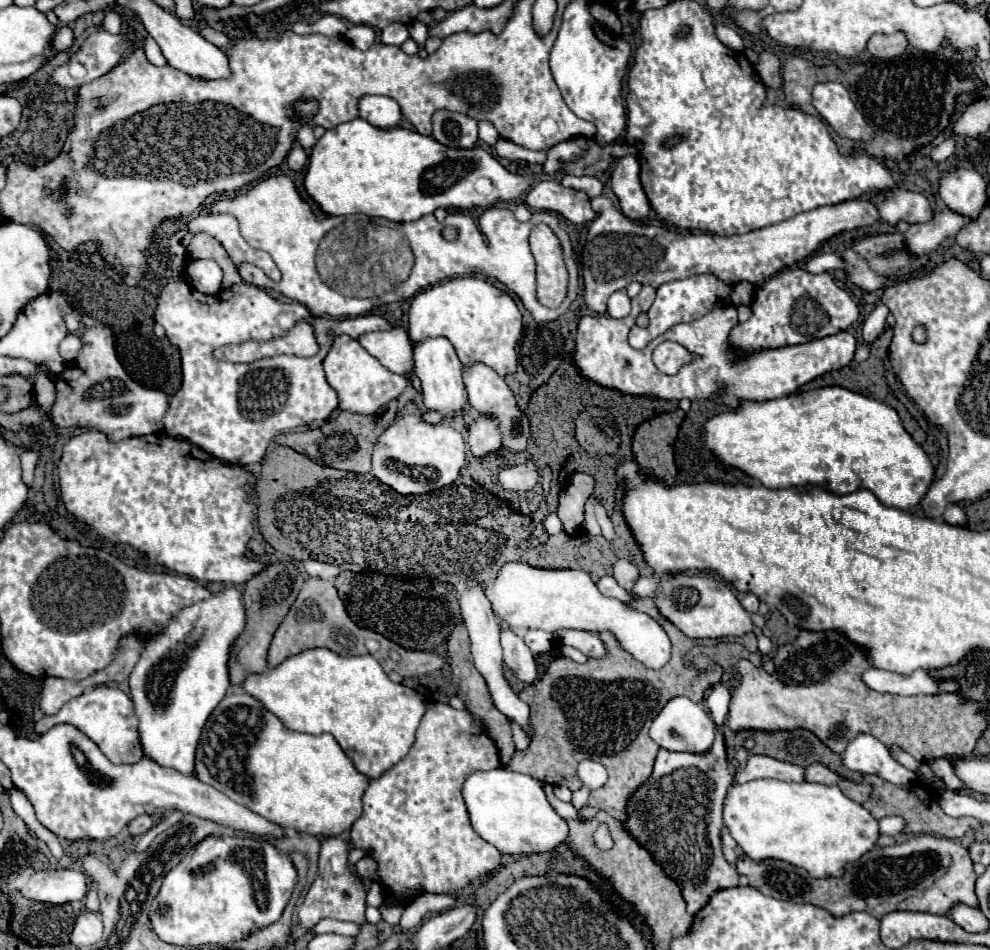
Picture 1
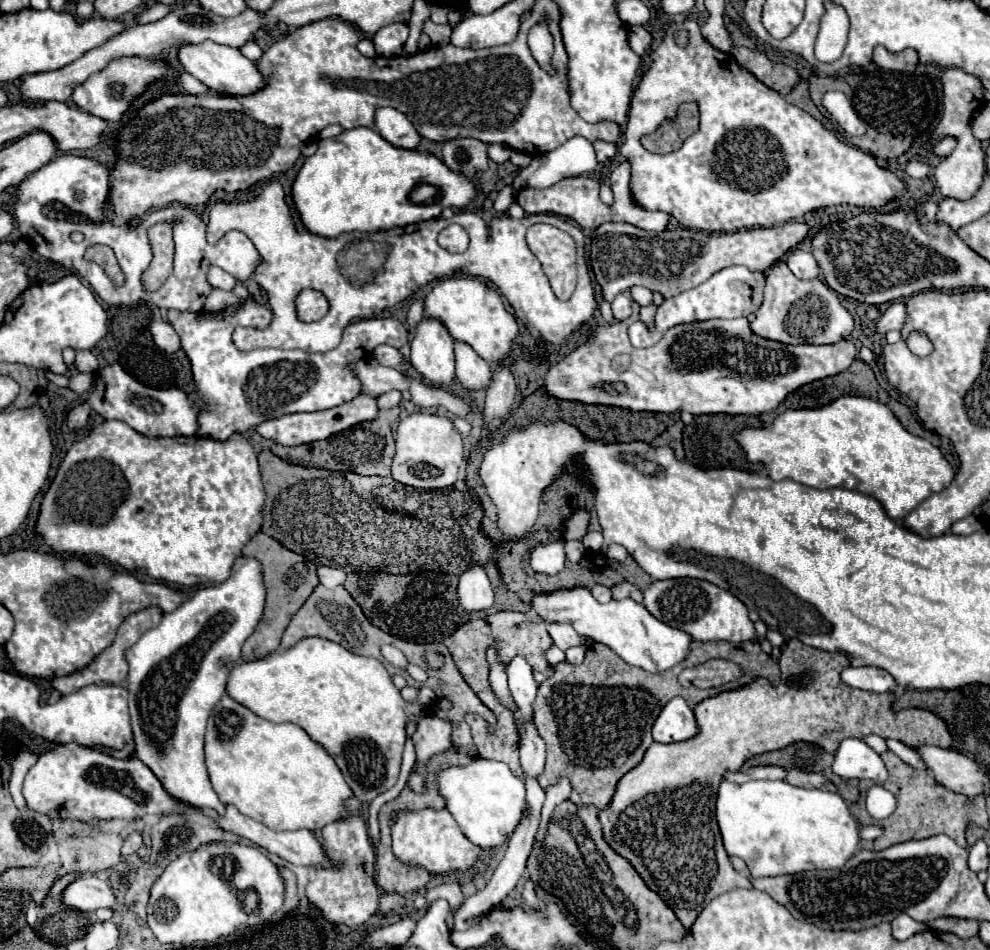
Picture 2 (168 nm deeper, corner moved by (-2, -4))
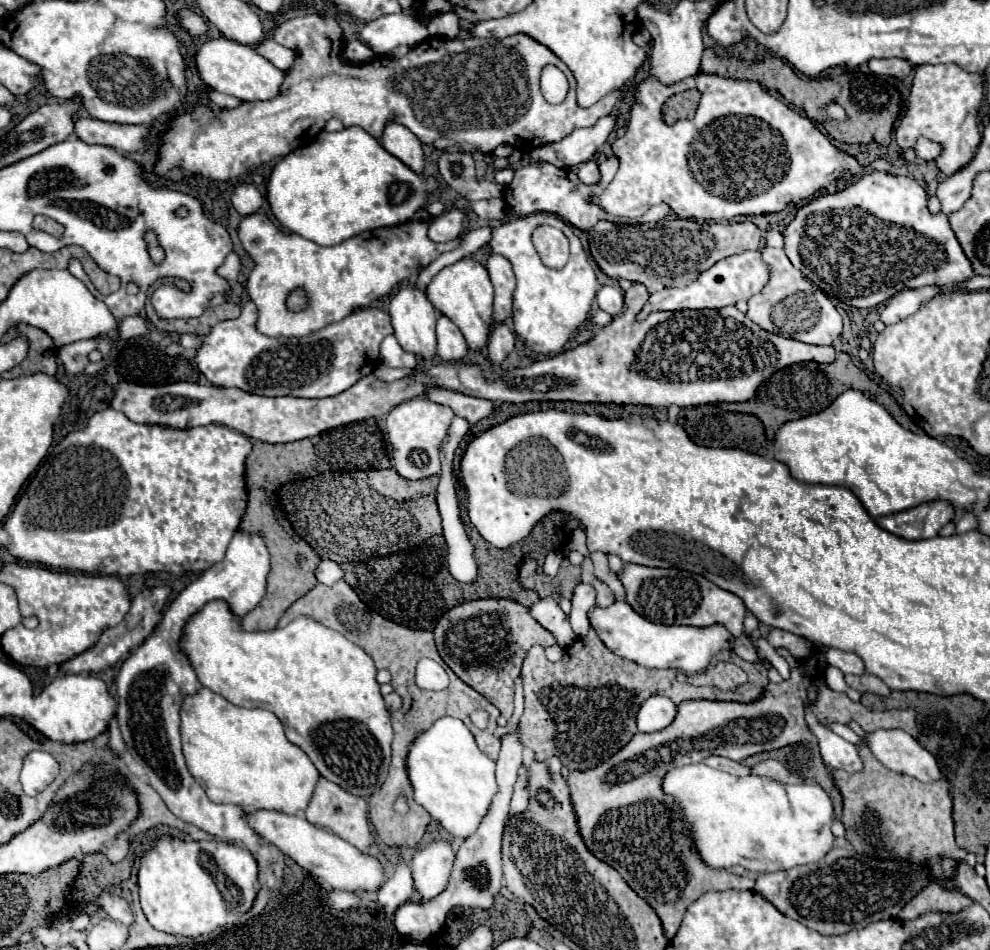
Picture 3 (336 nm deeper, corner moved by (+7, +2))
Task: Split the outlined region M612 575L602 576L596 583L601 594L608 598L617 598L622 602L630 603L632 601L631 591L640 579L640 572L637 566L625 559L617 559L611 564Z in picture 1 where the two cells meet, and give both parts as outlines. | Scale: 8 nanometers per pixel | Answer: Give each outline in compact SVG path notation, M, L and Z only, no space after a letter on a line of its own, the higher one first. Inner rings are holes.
M617 559L614 564L611 564L611 567L613 578L615 578L619 587L631 593L637 583L637 579L641 578L637 566L625 559Z
M613 575L602 576L600 580L596 583L597 588L599 588L601 594L608 598L617 598L622 602L630 603L632 601L632 596L627 590L619 587L616 583Z

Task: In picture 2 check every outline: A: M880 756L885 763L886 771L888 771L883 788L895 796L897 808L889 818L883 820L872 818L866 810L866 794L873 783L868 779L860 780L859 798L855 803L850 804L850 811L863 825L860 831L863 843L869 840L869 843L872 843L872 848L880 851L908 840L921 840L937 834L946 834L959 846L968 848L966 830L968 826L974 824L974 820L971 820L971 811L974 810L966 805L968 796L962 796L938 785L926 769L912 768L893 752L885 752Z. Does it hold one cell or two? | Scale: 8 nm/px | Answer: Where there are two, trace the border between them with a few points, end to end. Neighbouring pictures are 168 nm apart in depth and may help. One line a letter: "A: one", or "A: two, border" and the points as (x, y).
A: two, border (863, 826), (875, 824), (880, 825), (884, 830), (871, 842)

